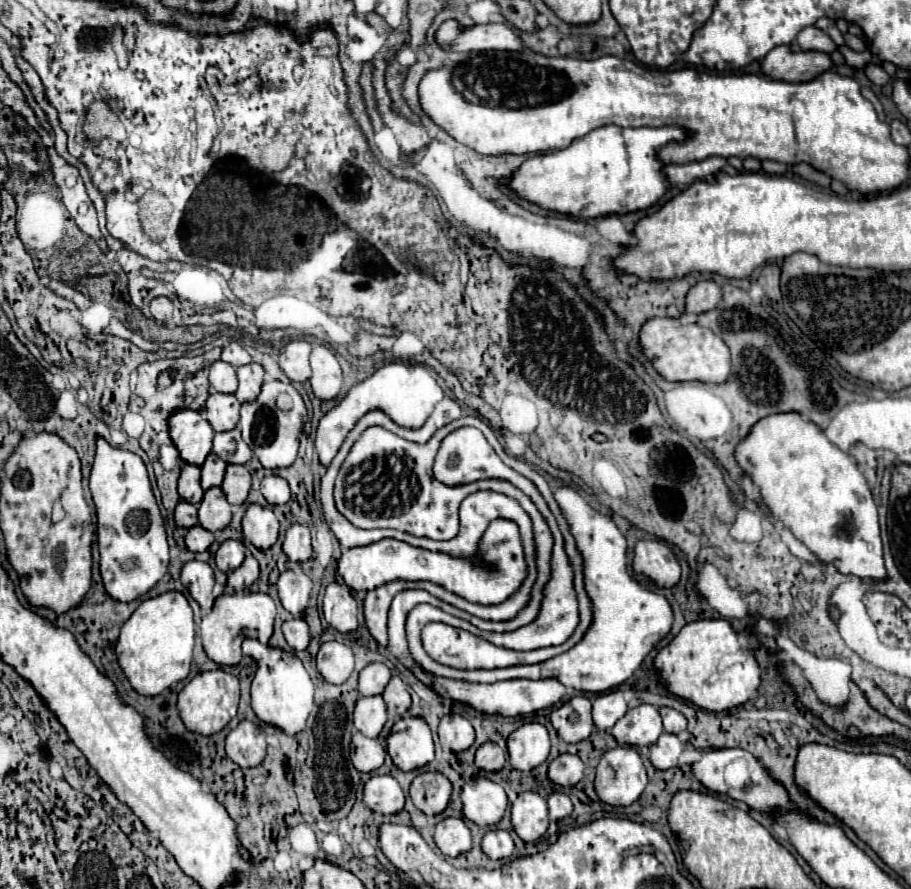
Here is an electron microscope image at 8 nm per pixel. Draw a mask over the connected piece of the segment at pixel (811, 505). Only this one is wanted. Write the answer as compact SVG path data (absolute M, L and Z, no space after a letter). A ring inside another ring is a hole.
M795 412L767 416L759 420L751 434L737 446L735 458L747 476L751 476L751 480L761 488L763 502L771 508L771 512L793 532L795 538L799 538L813 554L817 554L821 562L833 564L841 574L859 576L863 580L871 578L877 582L887 580L877 506L867 480L857 464L835 444L831 444L813 422L803 420Z

